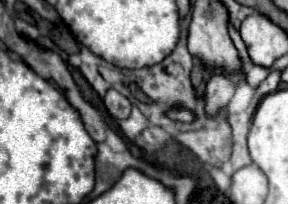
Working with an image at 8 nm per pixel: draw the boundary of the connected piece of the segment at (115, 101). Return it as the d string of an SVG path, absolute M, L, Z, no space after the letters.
M108 90L104 96L104 104L112 116L130 116L130 102L126 96L118 94L116 90Z

